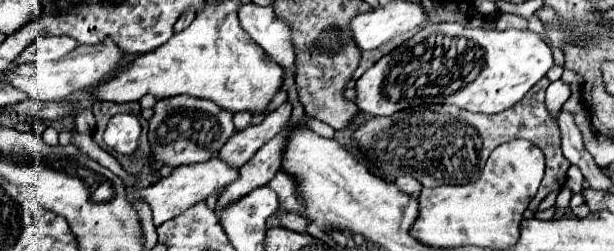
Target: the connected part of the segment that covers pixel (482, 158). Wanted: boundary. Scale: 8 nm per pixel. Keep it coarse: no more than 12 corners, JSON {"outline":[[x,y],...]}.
{"outline":[[545,76],[495,116],[449,104],[371,118],[353,138],[381,178],[475,182],[513,138],[545,154],[529,206],[569,162]]}

